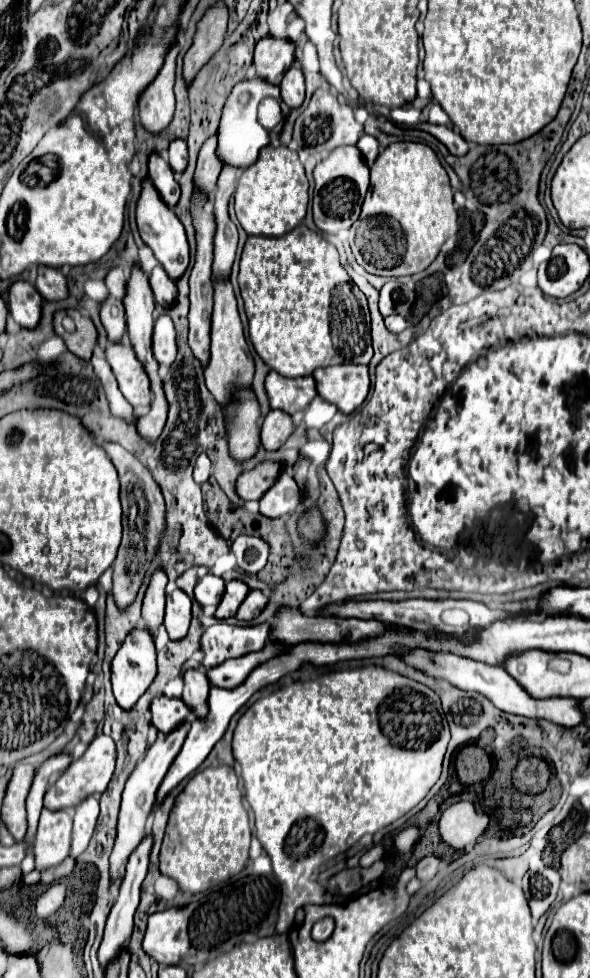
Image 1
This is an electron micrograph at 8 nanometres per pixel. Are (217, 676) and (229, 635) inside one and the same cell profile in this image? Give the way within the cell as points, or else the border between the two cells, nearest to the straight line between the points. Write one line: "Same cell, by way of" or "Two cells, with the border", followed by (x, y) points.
Two cells, with the border (206, 670), (215, 668), (226, 660), (251, 655), (252, 652), (263, 651), (268, 642)

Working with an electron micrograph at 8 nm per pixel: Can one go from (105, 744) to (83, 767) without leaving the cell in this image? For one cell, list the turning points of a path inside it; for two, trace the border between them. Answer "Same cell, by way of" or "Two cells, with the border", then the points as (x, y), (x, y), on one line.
Same cell, by way of (98, 757), (92, 764)

